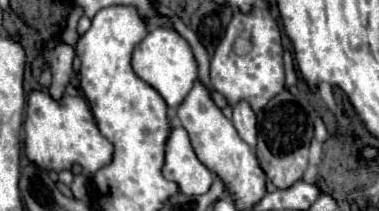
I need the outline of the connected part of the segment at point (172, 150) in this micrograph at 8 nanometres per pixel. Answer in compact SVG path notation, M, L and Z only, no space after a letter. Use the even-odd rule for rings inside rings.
M179 125L173 127L167 141L163 173L169 181L175 181L185 195L203 195L213 183L213 173L199 161L187 131Z

